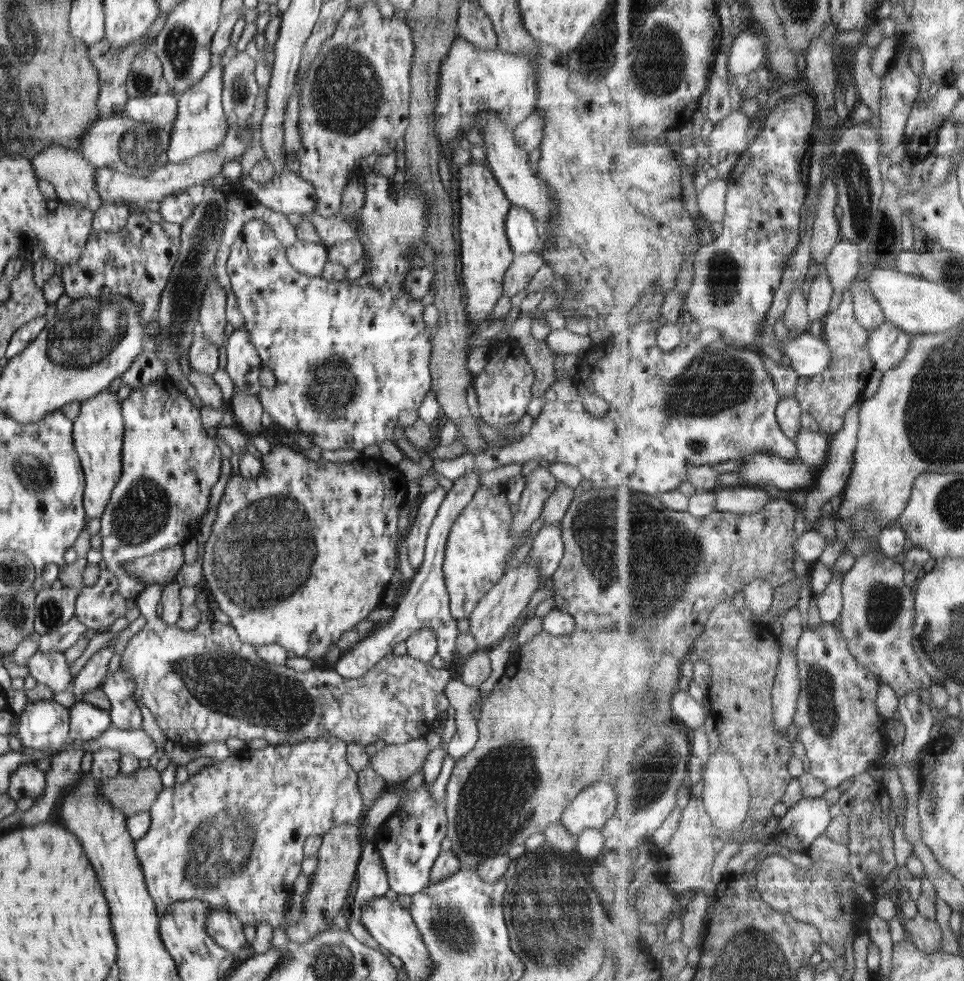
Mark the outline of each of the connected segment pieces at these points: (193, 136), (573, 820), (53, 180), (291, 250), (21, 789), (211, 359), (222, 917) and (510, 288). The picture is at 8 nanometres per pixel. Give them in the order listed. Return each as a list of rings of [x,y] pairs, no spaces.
[[[220,54],[211,61],[210,70],[200,82],[189,88],[178,97],[177,117],[172,126],[170,147],[168,148],[168,162],[182,163],[196,158],[204,152],[214,152],[222,146],[223,138],[231,127],[225,117],[222,104],[223,93],[223,68]]]
[[[605,779],[590,783],[570,801],[560,822],[573,834],[586,829],[601,830],[616,810],[616,793]]]
[[[48,145],[44,151],[36,154],[36,157],[32,157],[30,162],[38,180],[43,179],[55,187],[58,201],[76,202],[92,213],[96,213],[100,209],[103,202],[98,196],[96,182],[94,182],[96,167],[85,160],[80,153],[66,150],[60,145]]]
[[[299,242],[286,248],[290,266],[309,277],[320,277],[327,263],[326,249],[315,242]]]
[[[24,765],[18,767],[10,775],[9,787],[7,794],[12,800],[18,801],[20,798],[36,799],[46,792],[45,772],[39,770],[35,765]]]
[[[198,324],[195,327],[194,338],[187,354],[189,366],[202,374],[214,374],[218,370],[218,360],[220,360],[218,349],[205,337],[201,325]]]
[[[212,910],[207,916],[207,931],[217,945],[234,954],[246,943],[243,922],[232,912]]]
[[[537,252],[514,254],[513,261],[503,278],[503,295],[511,298],[527,289],[533,276],[544,264],[546,262]]]

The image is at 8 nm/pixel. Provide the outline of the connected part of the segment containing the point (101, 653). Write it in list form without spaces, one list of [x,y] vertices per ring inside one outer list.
[[[107,637],[109,642],[105,648],[100,649],[96,654],[90,658],[88,663],[76,674],[74,678],[74,696],[77,703],[84,702],[84,695],[88,691],[98,689],[99,685],[107,675],[108,665],[111,658],[115,654],[115,650],[111,644],[111,637]]]

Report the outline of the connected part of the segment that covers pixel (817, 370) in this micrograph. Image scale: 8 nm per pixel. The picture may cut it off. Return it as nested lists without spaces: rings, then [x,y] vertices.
[[[810,332],[790,339],[784,354],[792,359],[793,367],[802,377],[812,377],[828,370],[835,357],[835,348],[829,345],[824,336]]]

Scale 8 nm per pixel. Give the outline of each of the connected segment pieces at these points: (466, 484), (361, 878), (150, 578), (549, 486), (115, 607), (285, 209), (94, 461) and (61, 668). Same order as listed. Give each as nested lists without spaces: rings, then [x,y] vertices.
[[[475,470],[471,474],[461,476],[458,480],[453,480],[453,487],[446,493],[445,499],[441,502],[436,518],[431,524],[425,542],[425,555],[419,571],[415,573],[411,580],[410,587],[401,602],[395,604],[395,613],[390,621],[384,626],[378,627],[371,632],[366,639],[348,650],[342,652],[340,659],[335,664],[334,671],[347,680],[361,678],[368,673],[384,656],[393,653],[394,646],[405,641],[416,631],[427,628],[432,630],[437,637],[437,653],[446,663],[448,668],[454,660],[456,652],[456,637],[459,634],[457,619],[450,612],[449,594],[445,585],[443,575],[443,560],[445,557],[445,544],[453,525],[462,509],[472,500],[473,494],[479,489],[480,472]]]
[[[371,842],[363,843],[363,851],[361,859],[357,866],[356,876],[358,884],[356,884],[356,895],[354,896],[354,911],[359,910],[379,896],[384,896],[389,889],[389,882],[386,869],[381,861],[380,853]]]
[[[184,544],[135,558],[123,567],[129,575],[144,583],[145,588],[150,585],[167,584],[188,574],[184,563]]]
[[[540,465],[526,475],[525,479],[525,488],[522,490],[521,499],[514,505],[514,518],[511,522],[511,532],[515,536],[535,527],[544,503],[556,491],[559,483],[548,469]]]
[[[108,567],[100,571],[94,586],[77,591],[73,616],[88,630],[102,631],[102,628],[112,627],[126,613],[126,599],[119,593],[114,571]]]
[[[288,168],[282,173],[275,173],[266,185],[258,185],[250,176],[244,178],[242,188],[247,190],[263,206],[284,215],[311,213],[316,207],[314,186]]]
[[[104,389],[100,394],[84,400],[72,424],[73,445],[78,453],[85,476],[83,507],[89,519],[98,518],[107,507],[112,489],[122,474],[122,445],[125,430],[121,402],[117,393]]]
[[[36,652],[24,663],[32,676],[40,684],[52,689],[52,693],[66,691],[72,681],[70,666],[66,663],[64,652]]]

